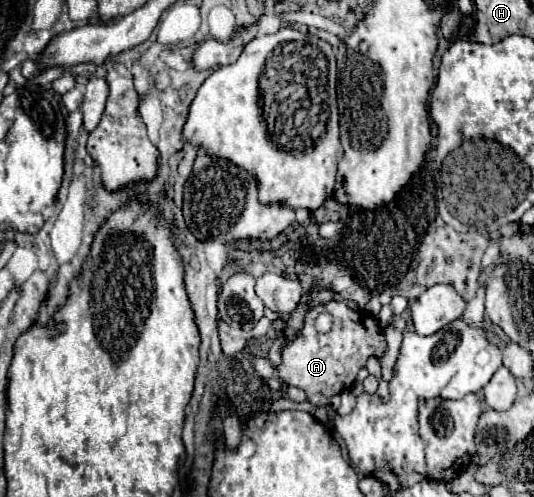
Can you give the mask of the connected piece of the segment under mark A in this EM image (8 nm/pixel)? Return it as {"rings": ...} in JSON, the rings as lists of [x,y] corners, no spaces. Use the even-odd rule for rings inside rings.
{"rings":[[[330,301],[324,305],[324,311],[330,311],[330,315],[334,317],[334,327],[328,333],[318,333],[314,321],[320,311],[322,307],[310,309],[304,327],[298,331],[296,339],[282,349],[282,365],[278,367],[278,375],[288,385],[302,389],[312,405],[326,407],[332,395],[348,391],[354,385],[358,371],[366,367],[370,355],[382,359],[382,355],[388,351],[388,343],[382,333],[382,327],[374,317],[352,311],[340,301]]]}

